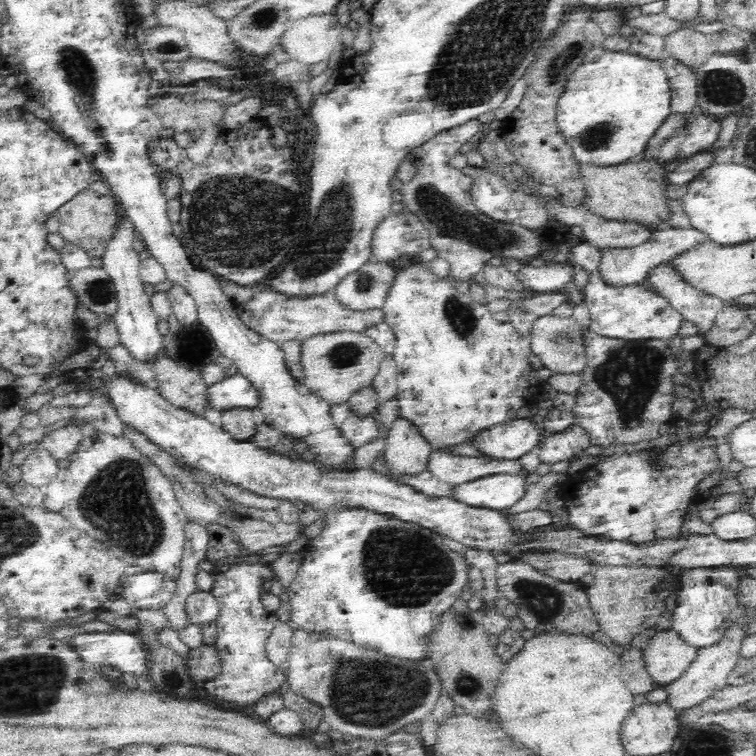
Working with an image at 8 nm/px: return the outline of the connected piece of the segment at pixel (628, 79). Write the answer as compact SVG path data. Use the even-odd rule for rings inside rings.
M602 46L590 49L567 80L556 108L558 128L572 147L574 158L578 162L610 166L626 162L632 156L645 152L646 145L649 144L656 129L669 117L672 104L669 78L661 62L662 59L648 58L638 54L635 49L626 52L606 50Z

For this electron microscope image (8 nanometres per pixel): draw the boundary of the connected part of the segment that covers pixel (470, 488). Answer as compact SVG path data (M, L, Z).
M528 473L492 474L458 485L453 498L468 506L502 511L524 498L527 476Z

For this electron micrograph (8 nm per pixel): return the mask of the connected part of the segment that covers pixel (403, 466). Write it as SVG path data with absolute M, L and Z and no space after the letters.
M398 417L385 437L387 472L393 477L416 477L428 468L432 446L410 421Z

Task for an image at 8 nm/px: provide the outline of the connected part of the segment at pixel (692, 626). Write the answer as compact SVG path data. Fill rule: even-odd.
M735 567L681 569L679 581L682 590L673 609L671 628L687 645L701 649L718 642L722 638L722 632L742 614L742 609L738 608L738 601L735 600L739 575L740 570Z

